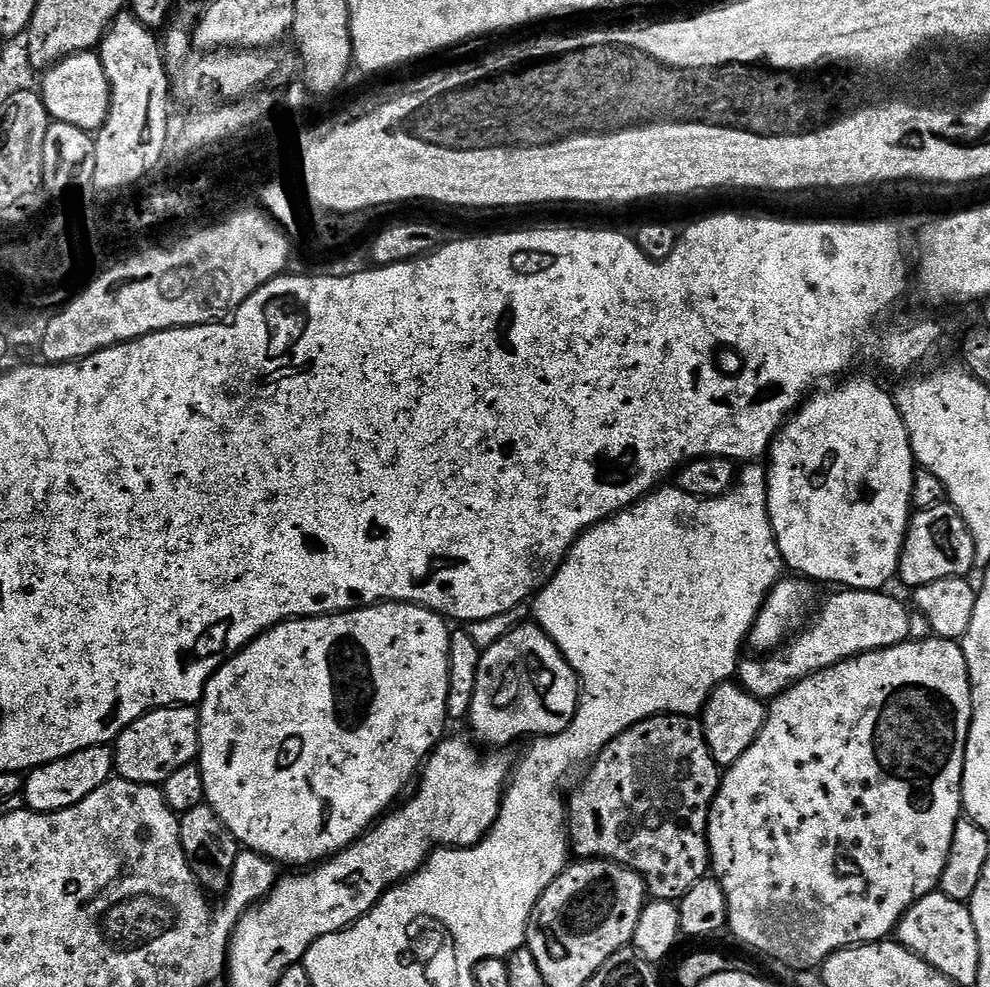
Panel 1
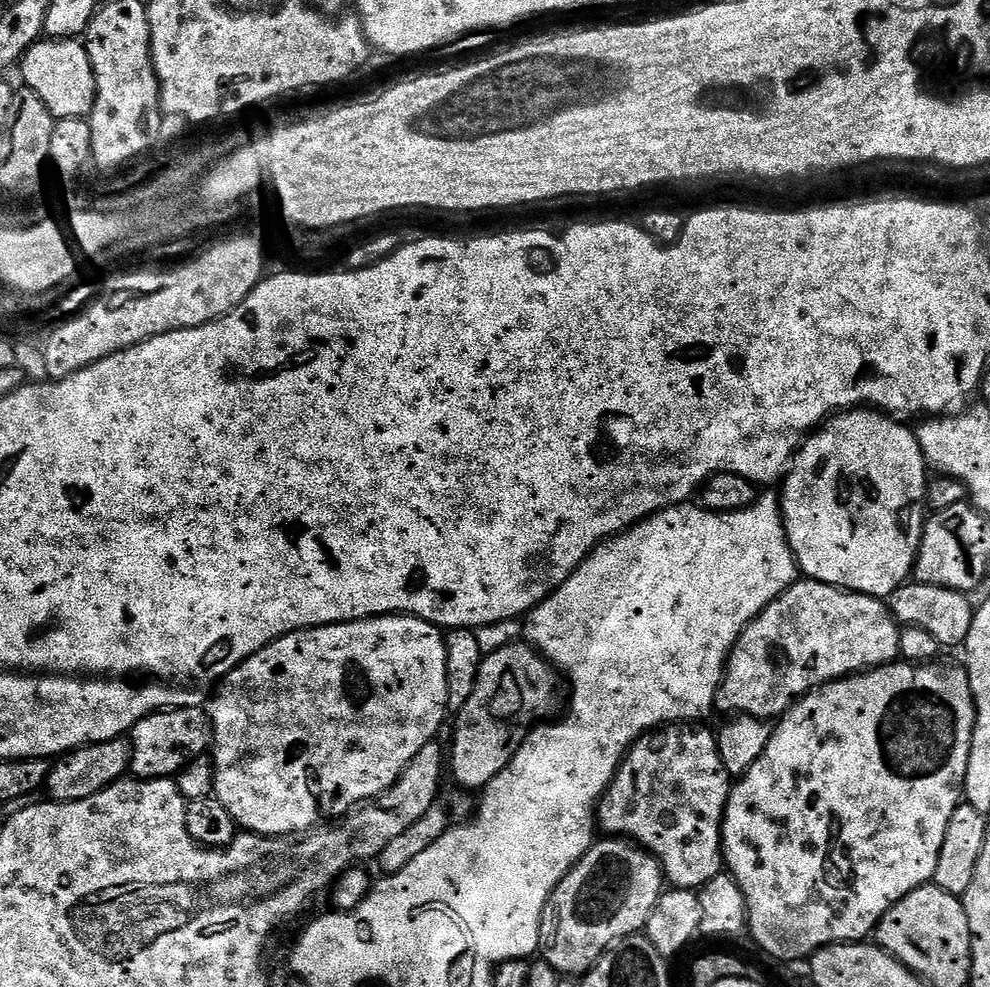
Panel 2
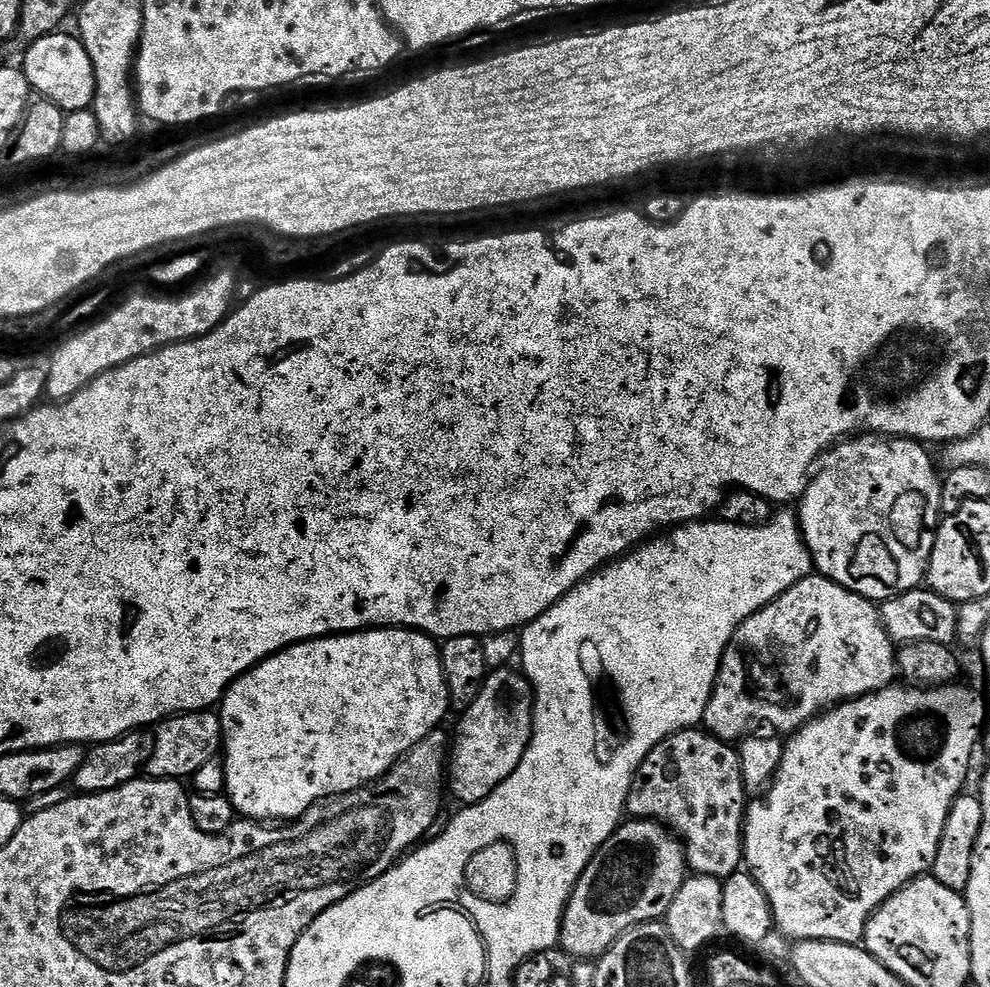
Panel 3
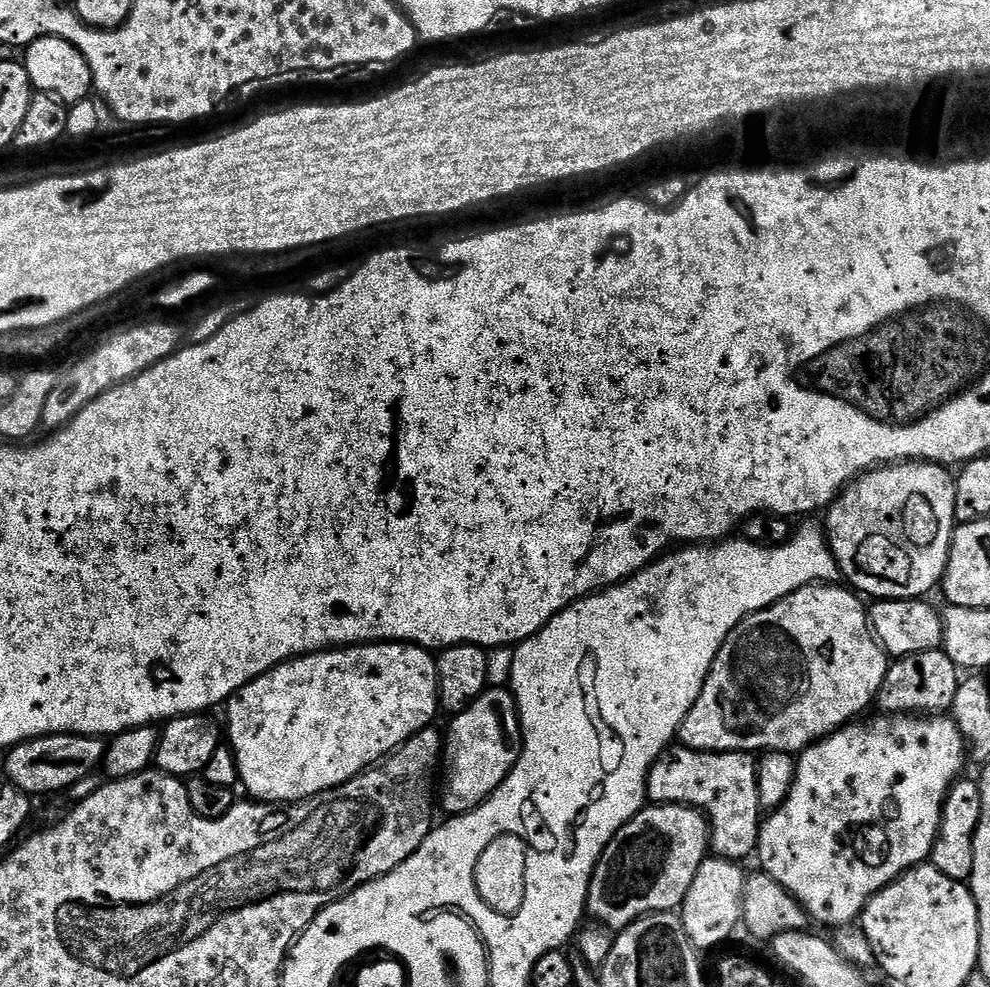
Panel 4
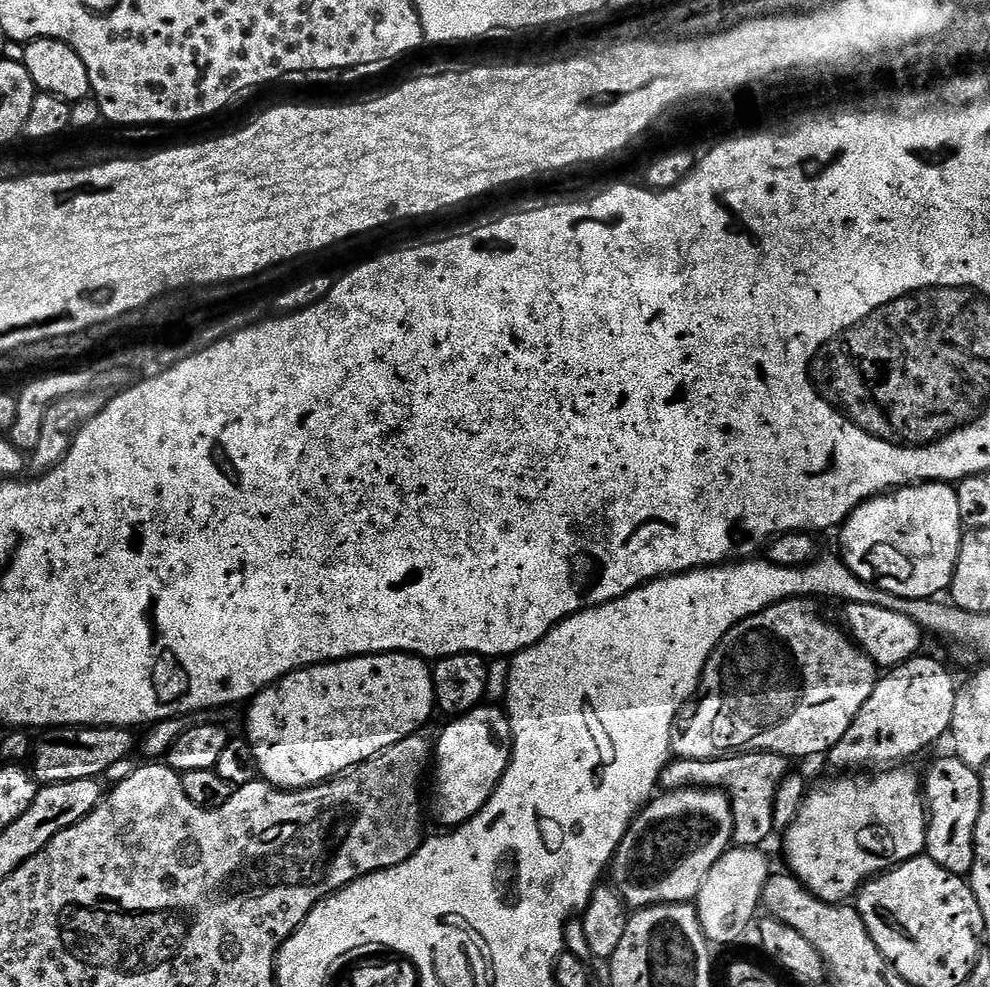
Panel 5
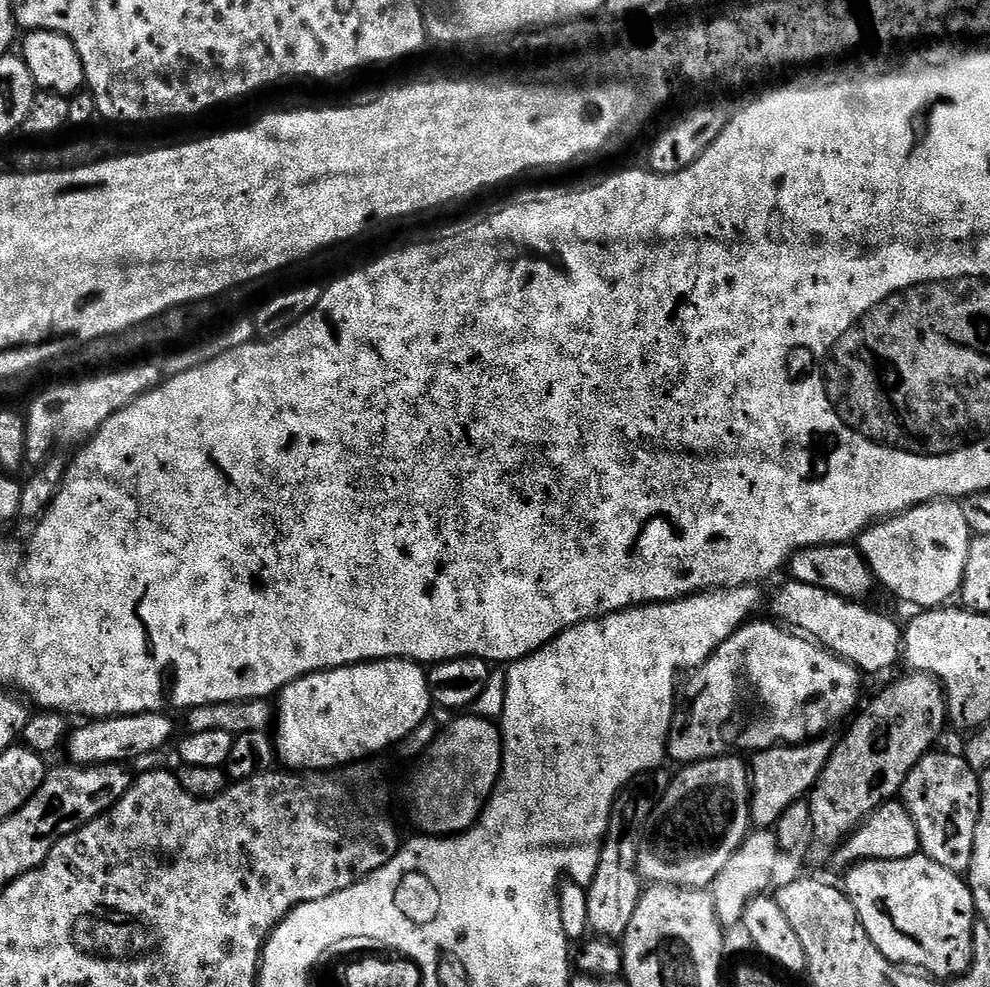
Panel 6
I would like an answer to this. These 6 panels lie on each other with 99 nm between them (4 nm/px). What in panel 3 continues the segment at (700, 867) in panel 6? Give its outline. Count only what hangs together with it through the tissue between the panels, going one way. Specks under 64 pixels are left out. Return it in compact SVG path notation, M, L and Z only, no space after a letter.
M635 818L621 823L578 878L560 923L559 947L576 960L603 956L631 928L667 917L670 902L682 890L689 872L684 845L663 824Z

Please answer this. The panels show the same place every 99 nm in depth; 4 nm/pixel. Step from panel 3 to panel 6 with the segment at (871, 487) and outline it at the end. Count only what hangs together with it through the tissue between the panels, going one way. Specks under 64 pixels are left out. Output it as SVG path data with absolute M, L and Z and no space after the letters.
M952 498L942 500L928 500L897 516L890 516L887 520L879 521L872 527L861 532L858 537L860 553L864 555L865 562L870 566L873 577L880 580L900 600L908 604L917 604L920 610L939 608L947 605L951 596L959 593L964 575L966 574L966 558L970 554L974 534L966 522L966 514L962 514L962 503Z

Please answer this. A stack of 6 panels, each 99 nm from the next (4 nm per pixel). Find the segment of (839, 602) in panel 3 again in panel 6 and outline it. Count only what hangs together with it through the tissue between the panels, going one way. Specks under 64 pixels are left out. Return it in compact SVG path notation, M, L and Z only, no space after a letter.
M771 619L755 620L745 622L733 636L717 646L710 659L689 675L692 677L688 685L685 688L683 685L676 711L672 714L667 750L667 755L681 760L681 765L713 760L716 756L735 752L755 754L761 748L802 744L823 737L831 724L838 723L852 707L855 709L861 703L862 673L859 668L829 652L815 640Z

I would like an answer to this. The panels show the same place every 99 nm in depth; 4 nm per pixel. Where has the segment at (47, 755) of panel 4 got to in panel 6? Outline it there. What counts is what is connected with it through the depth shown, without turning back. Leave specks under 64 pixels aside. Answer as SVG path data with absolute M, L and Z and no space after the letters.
M143 712L129 716L105 716L84 722L81 728L73 727L68 733L66 753L73 765L94 768L106 764L127 765L128 760L140 760L160 752L172 740L176 724L168 712Z

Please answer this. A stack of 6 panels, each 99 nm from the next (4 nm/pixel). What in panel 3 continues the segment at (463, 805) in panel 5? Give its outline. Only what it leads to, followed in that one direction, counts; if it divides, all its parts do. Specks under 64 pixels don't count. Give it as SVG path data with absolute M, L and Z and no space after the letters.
M511 667L489 671L478 698L474 698L472 705L459 717L460 725L450 744L450 792L461 800L461 805L482 802L496 787L506 782L506 778L518 770L518 762L522 762L522 754L526 754L532 740L532 687L519 671L512 671Z

